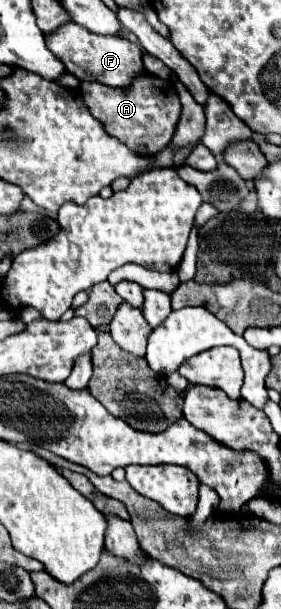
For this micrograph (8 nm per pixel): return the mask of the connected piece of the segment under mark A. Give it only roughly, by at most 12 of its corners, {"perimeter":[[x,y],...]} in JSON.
{"perimeter":[[156,77],[80,83],[92,115],[134,153],[170,143],[182,109]]}

